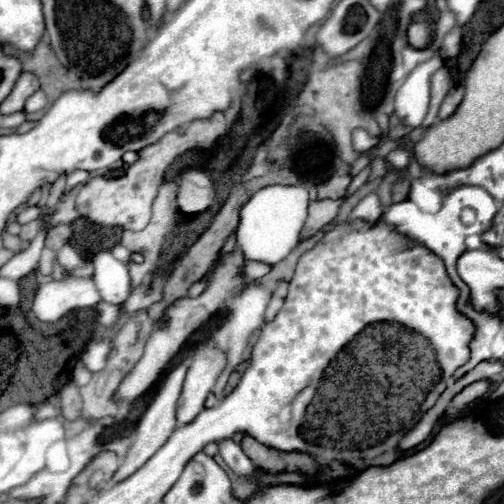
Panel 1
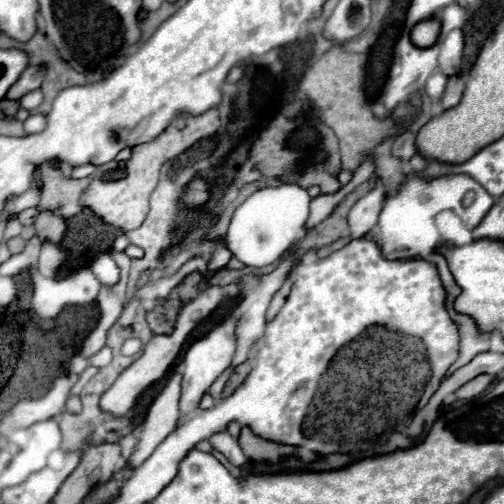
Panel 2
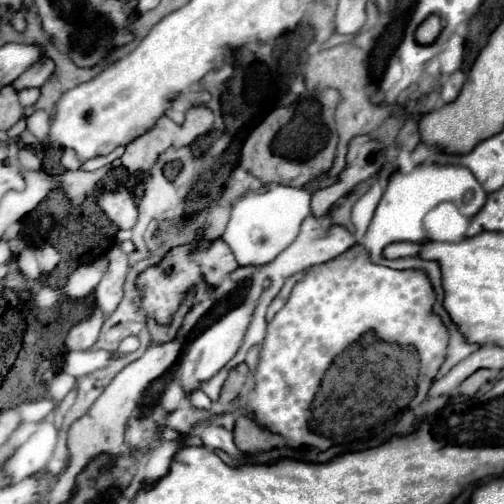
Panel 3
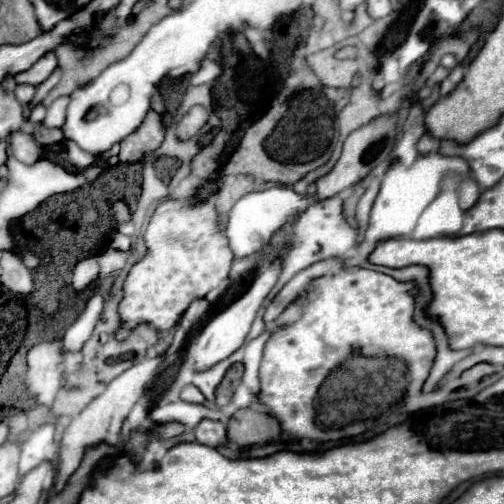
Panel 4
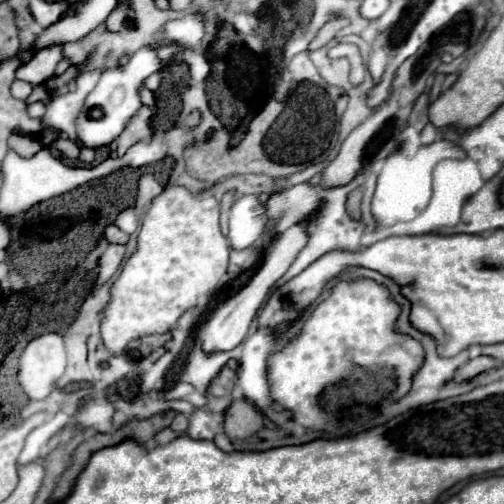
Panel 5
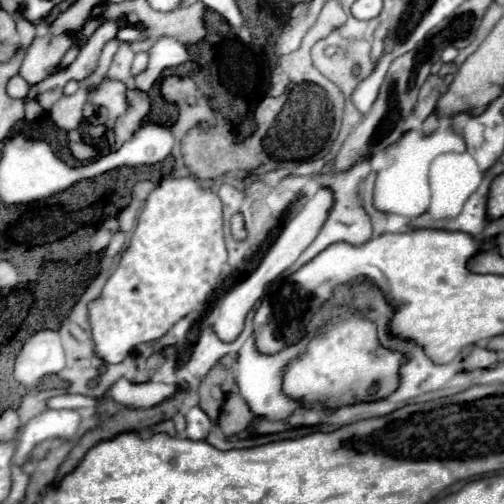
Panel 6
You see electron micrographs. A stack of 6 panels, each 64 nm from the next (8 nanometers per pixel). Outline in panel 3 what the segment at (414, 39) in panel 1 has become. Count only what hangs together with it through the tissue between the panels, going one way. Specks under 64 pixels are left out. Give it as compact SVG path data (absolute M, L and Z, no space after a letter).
M430 16L428 20L424 20L420 24L420 28L416 30L416 40L420 44L432 44L436 40L436 36L440 34L442 26L440 26L440 18L438 16Z

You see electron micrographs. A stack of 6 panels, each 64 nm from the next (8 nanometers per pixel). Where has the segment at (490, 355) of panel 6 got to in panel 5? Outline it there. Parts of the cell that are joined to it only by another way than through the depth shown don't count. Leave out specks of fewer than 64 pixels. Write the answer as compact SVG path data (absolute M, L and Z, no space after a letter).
M476 356L472 360L468 360L456 374L454 374L454 380L470 380L474 376L478 376L480 372L486 372L490 368L496 368L500 366L498 360L492 360L492 356Z

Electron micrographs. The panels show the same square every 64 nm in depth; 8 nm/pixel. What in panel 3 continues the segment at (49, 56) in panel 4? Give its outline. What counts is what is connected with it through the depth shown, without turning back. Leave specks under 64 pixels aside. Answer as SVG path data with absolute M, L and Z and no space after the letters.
M42 58L42 60L38 60L34 66L30 66L24 74L20 74L20 76L12 82L12 86L14 86L16 90L32 88L32 86L40 88L40 86L44 86L44 82L52 76L52 72L54 72L54 62L52 62L50 58Z

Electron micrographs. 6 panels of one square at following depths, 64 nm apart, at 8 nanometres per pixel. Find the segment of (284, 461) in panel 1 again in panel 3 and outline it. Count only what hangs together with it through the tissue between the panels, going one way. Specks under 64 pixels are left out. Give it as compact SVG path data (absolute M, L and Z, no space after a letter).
M240 414L234 424L234 444L238 446L240 452L262 452L262 450L272 450L272 448L282 448L286 446L284 438L280 434L270 432L268 428L260 426L252 414Z

